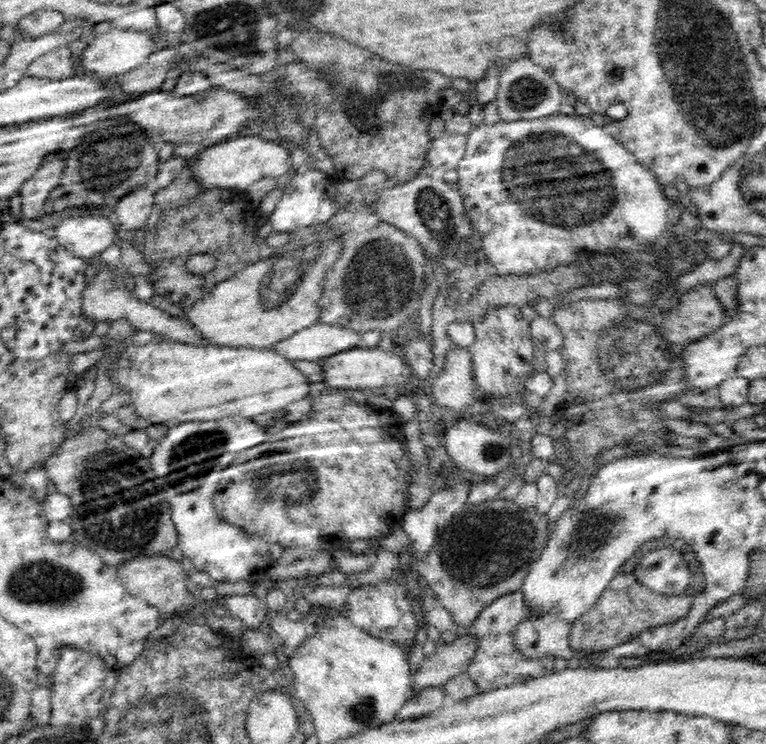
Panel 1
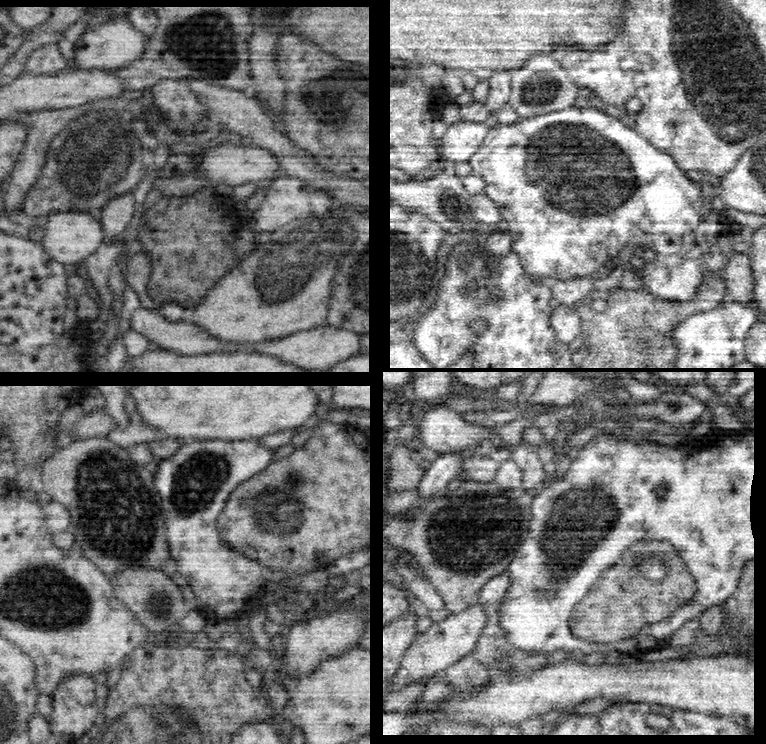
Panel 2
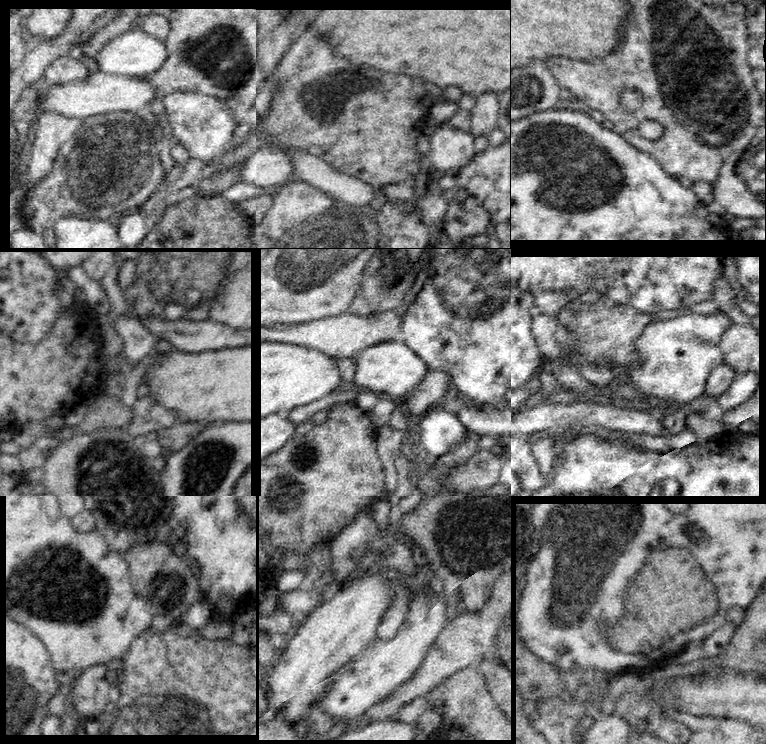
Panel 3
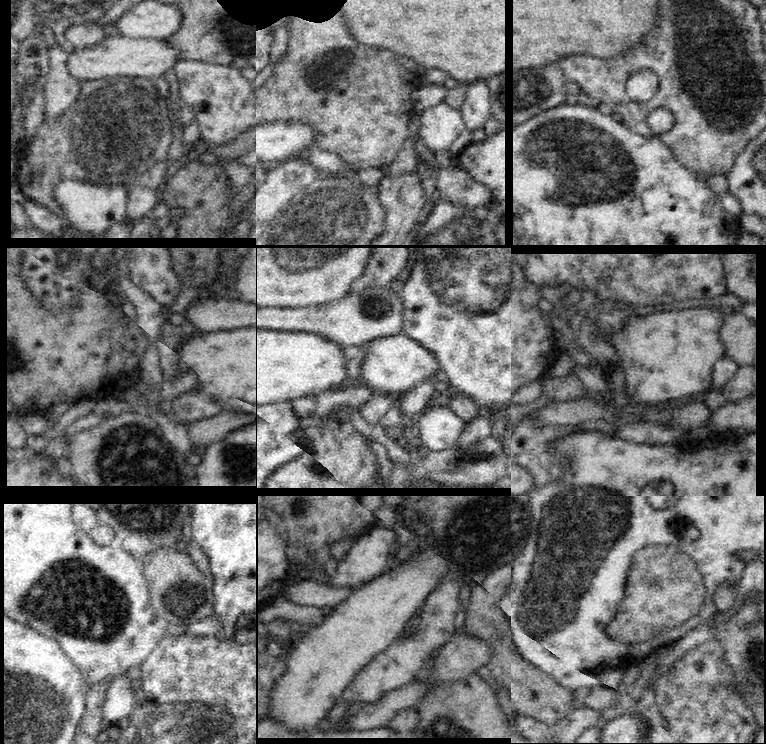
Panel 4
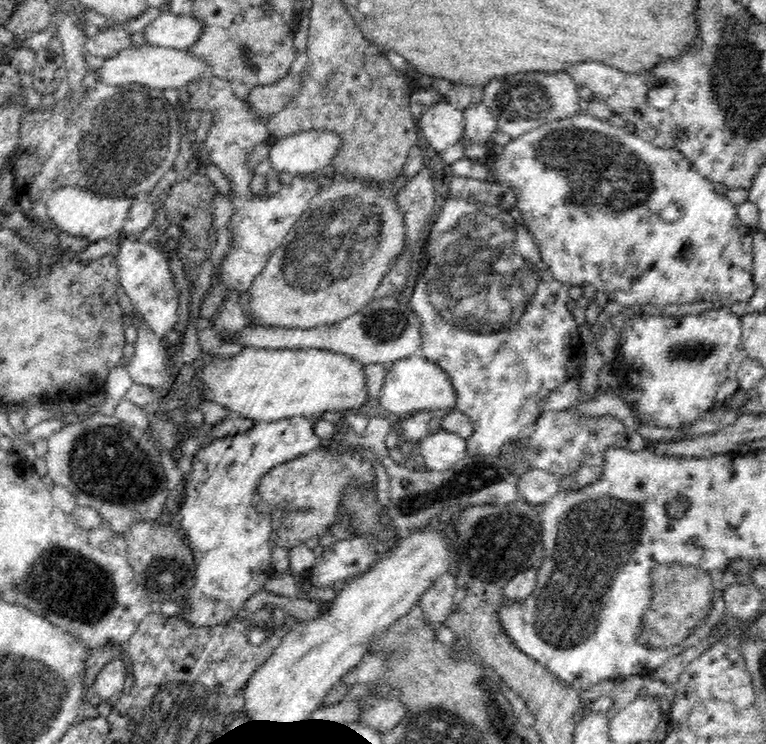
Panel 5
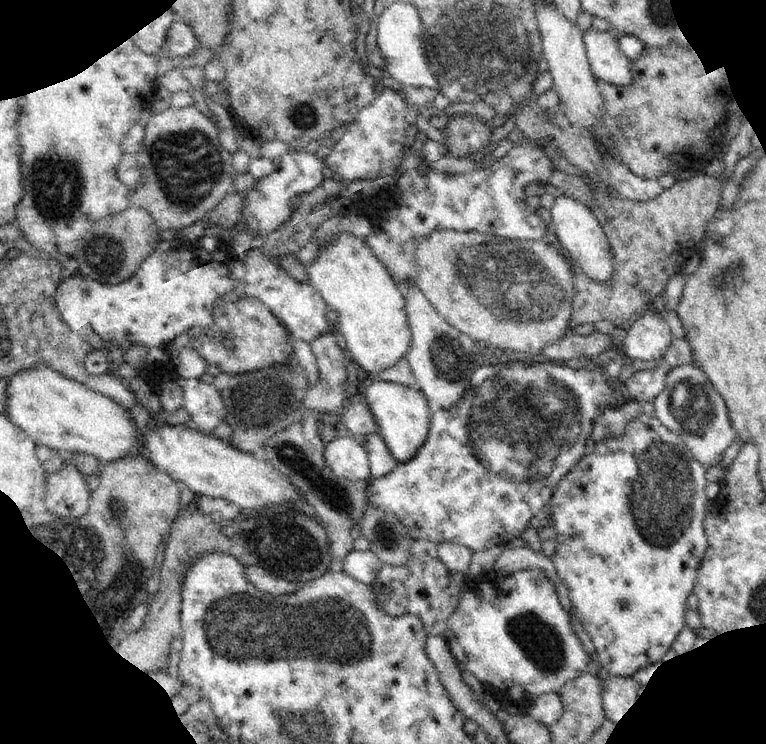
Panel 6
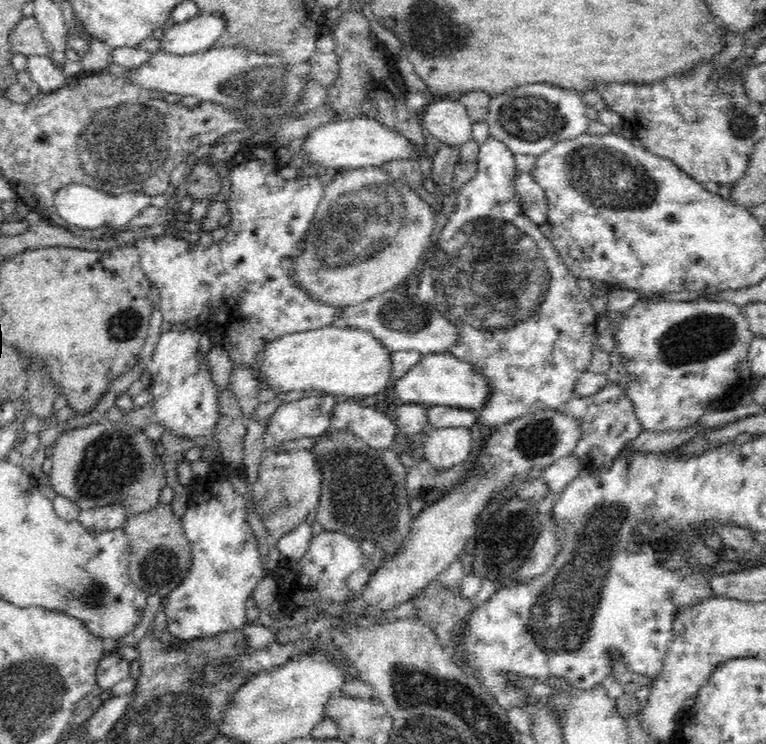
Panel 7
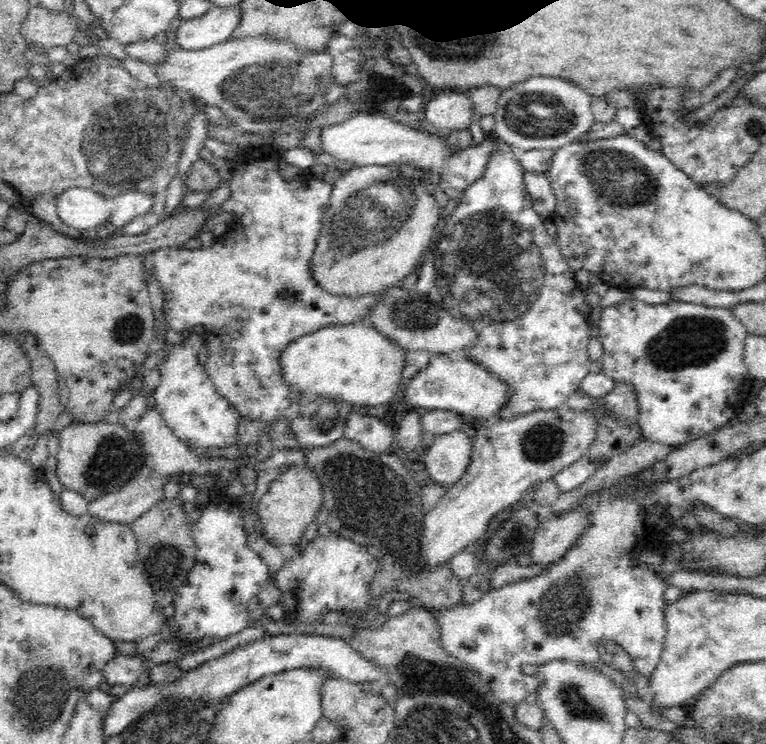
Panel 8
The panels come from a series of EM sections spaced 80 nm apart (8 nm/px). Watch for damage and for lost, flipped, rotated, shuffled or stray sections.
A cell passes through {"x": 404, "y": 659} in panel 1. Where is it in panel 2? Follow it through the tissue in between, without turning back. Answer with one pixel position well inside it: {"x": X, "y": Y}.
{"x": 347, "y": 699}

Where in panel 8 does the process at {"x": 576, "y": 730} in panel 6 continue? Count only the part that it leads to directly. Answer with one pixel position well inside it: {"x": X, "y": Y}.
{"x": 761, "y": 318}

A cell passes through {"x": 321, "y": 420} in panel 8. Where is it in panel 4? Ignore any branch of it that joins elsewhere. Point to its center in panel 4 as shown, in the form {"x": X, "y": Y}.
{"x": 249, "y": 572}

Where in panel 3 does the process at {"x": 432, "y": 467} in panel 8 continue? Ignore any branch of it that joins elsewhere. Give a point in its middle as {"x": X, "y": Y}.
{"x": 442, "y": 432}

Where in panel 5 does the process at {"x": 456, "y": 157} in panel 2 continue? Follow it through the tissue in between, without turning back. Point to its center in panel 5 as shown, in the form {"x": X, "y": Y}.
{"x": 443, "y": 123}

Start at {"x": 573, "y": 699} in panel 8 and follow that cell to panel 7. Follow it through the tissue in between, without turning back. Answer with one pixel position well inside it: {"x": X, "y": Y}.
{"x": 596, "y": 733}

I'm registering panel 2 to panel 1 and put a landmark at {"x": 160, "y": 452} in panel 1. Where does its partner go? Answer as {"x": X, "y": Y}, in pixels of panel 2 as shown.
{"x": 158, "y": 470}

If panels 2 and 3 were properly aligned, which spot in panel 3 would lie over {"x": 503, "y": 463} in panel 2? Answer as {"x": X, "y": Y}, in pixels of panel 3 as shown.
{"x": 505, "y": 464}

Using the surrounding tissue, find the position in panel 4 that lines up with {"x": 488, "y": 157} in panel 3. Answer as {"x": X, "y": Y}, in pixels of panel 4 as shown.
{"x": 480, "y": 139}

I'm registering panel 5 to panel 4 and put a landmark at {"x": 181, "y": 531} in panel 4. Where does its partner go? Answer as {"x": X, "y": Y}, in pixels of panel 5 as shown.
{"x": 165, "y": 514}

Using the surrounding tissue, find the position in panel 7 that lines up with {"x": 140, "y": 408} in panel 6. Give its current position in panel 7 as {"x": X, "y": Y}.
{"x": 318, "y": 617}

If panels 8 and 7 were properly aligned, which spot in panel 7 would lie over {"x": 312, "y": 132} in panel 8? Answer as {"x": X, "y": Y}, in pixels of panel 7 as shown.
{"x": 309, "y": 131}

